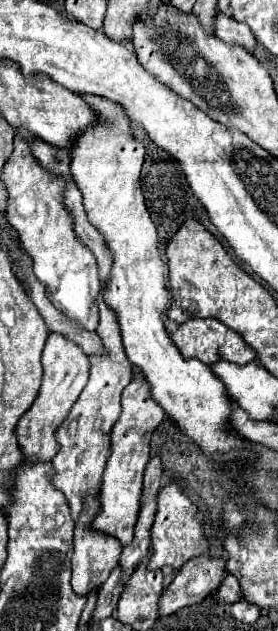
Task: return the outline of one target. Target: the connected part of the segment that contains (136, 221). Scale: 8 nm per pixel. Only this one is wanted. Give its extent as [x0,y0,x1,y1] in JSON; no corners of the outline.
[71,96,249,462]

